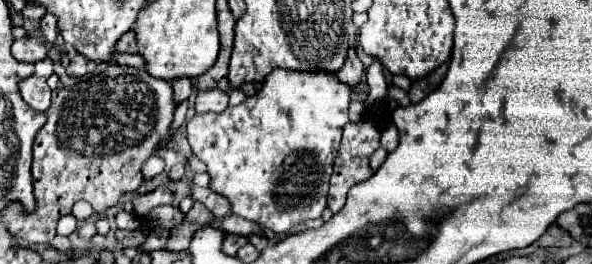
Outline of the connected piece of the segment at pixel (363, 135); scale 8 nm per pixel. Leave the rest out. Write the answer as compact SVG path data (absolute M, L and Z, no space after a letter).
M379 102L379 106L373 110L369 108L367 114L359 120L359 122L349 122L345 128L343 128L343 140L341 140L341 146L337 150L337 158L335 158L335 170L333 170L333 176L331 176L331 186L329 186L329 210L333 214L337 214L343 204L345 204L345 198L347 198L347 190L359 182L365 182L373 170L369 166L369 156L381 146L379 140L381 140L381 132L385 128L385 122L389 118L389 112L387 112L387 106L385 102Z

